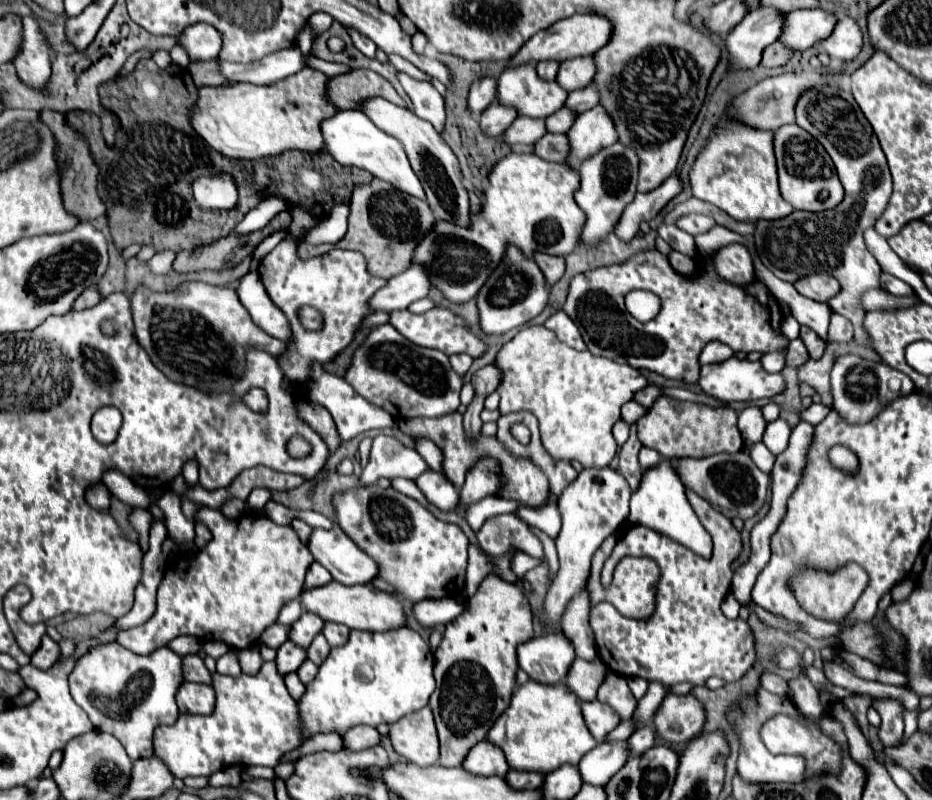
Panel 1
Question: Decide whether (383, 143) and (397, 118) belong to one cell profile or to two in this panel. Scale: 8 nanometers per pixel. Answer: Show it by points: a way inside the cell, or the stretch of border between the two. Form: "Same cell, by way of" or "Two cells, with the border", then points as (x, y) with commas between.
Two cells, with the border (360, 109), (377, 127), (380, 127), (380, 130), (391, 134), (403, 144), (410, 164), (422, 183), (427, 201)

